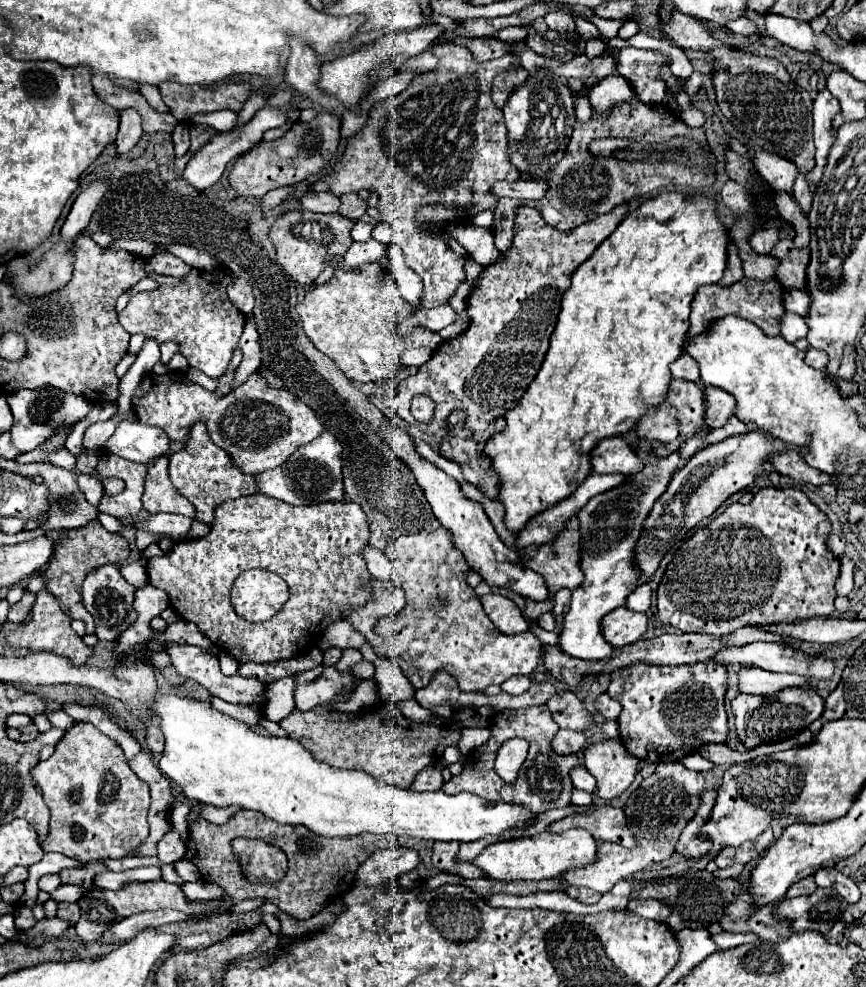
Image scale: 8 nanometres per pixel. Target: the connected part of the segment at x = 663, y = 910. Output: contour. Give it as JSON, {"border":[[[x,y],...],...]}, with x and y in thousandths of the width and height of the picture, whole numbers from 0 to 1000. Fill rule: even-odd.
{"border":[[[734,910],[734,912],[725,912],[725,918],[723,918],[725,924],[732,924],[741,930],[753,930],[753,932],[769,932],[774,922],[767,914],[760,914],[760,912],[744,912],[744,910]]]}

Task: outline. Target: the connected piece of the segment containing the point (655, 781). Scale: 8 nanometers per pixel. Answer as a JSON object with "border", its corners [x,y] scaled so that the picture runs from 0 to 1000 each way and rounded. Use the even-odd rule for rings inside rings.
{"border":[[[762,772],[753,786],[744,788],[741,794],[727,804],[725,813],[721,815],[721,823],[725,829],[725,837],[732,845],[734,857],[723,861],[709,853],[693,853],[691,855],[691,873],[677,879],[656,881],[647,890],[658,894],[661,898],[677,898],[693,906],[702,904],[709,896],[721,892],[723,888],[751,877],[771,871],[781,861],[778,855],[783,853],[785,843],[790,837],[801,829],[811,800],[815,798],[815,790],[808,782],[794,780],[788,772]]]}

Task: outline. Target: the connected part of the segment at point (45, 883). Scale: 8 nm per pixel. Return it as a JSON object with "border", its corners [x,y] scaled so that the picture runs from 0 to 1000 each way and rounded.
{"border":[[[55,886],[55,888],[48,888],[44,894],[45,902],[57,906],[62,904],[67,898],[69,898],[69,890],[67,890],[67,886]]]}

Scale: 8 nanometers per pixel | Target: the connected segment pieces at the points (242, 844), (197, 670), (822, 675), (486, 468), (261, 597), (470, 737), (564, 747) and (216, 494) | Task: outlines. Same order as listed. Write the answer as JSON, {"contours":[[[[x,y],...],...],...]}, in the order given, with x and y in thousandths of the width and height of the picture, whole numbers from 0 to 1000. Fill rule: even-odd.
{"contours":[[[[273,849],[268,853],[270,865],[277,869],[277,875],[289,890],[289,894],[307,894],[323,892],[330,886],[330,865],[319,857],[312,857],[303,851],[291,849]]],[[[199,652],[196,659],[194,659],[194,663],[196,663],[196,667],[199,667],[199,675],[206,679],[208,685],[226,689],[226,691],[233,693],[245,705],[252,705],[252,707],[256,707],[256,709],[261,709],[261,711],[284,713],[284,711],[293,711],[293,707],[298,709],[300,705],[307,705],[307,703],[305,703],[307,695],[305,695],[300,689],[296,689],[296,687],[279,687],[279,685],[275,685],[275,683],[270,683],[270,685],[259,685],[259,683],[254,681],[252,667],[249,667],[247,663],[242,663],[242,661],[233,659],[233,657],[229,657],[229,655],[201,655],[201,652]]],[[[866,650],[859,655],[834,657],[824,667],[829,673],[855,673],[855,675],[875,675],[894,681],[917,681],[928,687],[954,689],[963,683],[961,669],[928,663],[926,659],[905,657],[901,652]]],[[[522,417],[517,421],[520,440],[510,446],[508,460],[513,464],[527,466],[533,472],[536,484],[554,494],[564,505],[573,505],[575,501],[575,484],[573,480],[566,480],[566,468],[564,464],[552,458],[552,450],[545,444],[545,438],[536,434],[536,419]]],[[[309,578],[279,580],[268,594],[268,616],[289,630],[312,628],[333,608],[330,590]]],[[[536,738],[533,740],[533,748],[529,752],[529,758],[531,762],[538,766],[543,764],[545,760],[550,760],[552,756],[557,756],[566,746],[566,738]]],[[[644,740],[644,744],[637,750],[637,760],[642,764],[665,764],[677,754],[674,742],[661,742],[661,740]]],[[[233,428],[222,432],[219,438],[219,448],[215,450],[215,454],[210,454],[208,458],[201,458],[196,462],[196,488],[201,490],[201,494],[217,505],[224,515],[226,515],[226,527],[236,529],[236,531],[245,531],[247,529],[247,517],[252,511],[268,507],[268,505],[279,505],[279,503],[289,503],[296,498],[296,488],[293,482],[279,480],[266,466],[263,460],[259,460],[240,442],[238,432]]]]}

